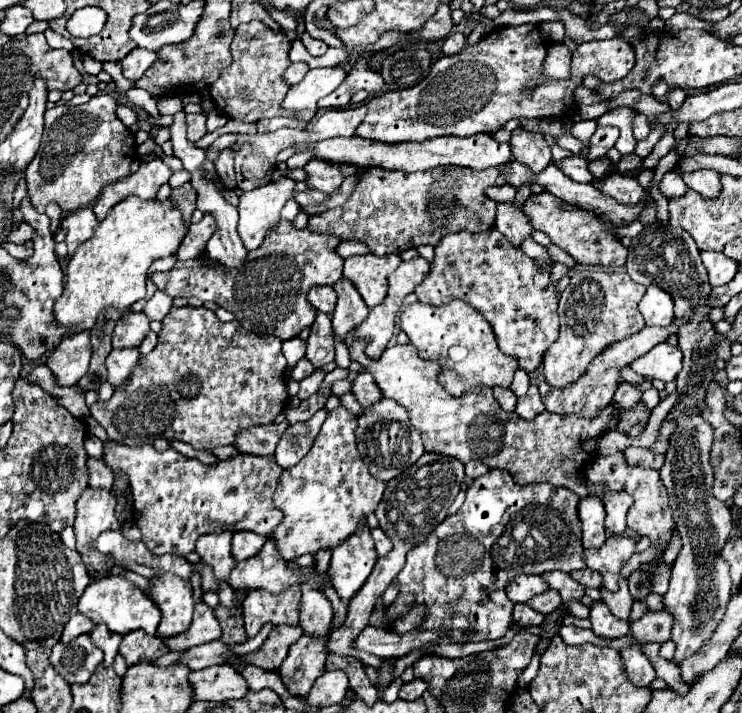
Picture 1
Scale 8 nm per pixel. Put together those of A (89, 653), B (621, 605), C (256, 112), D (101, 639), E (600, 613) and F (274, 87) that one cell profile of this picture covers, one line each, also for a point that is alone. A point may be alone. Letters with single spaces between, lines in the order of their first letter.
A
B
C F
D
E

